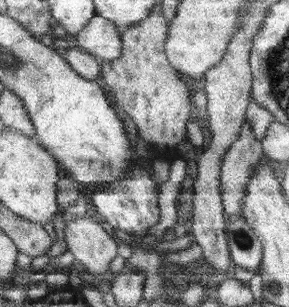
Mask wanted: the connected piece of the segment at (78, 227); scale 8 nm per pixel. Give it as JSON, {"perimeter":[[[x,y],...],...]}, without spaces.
{"perimeter":[[[88,214],[66,224],[67,249],[74,258],[85,265],[90,274],[105,274],[111,262],[119,256],[118,240]]]}

